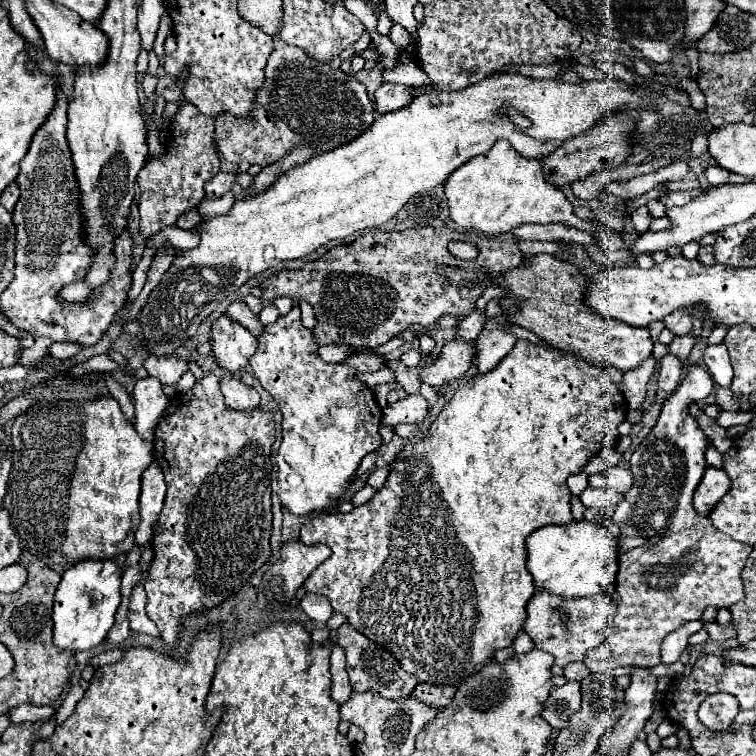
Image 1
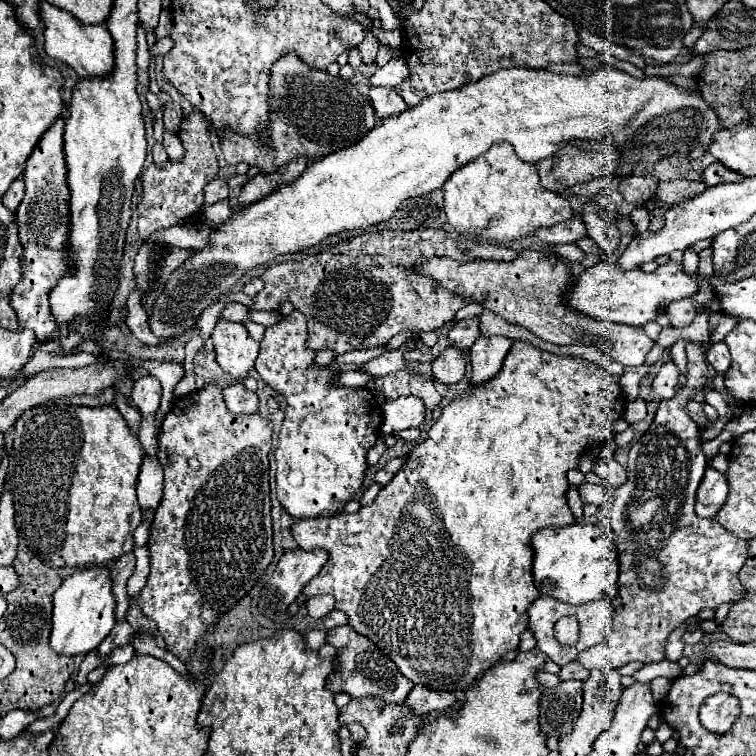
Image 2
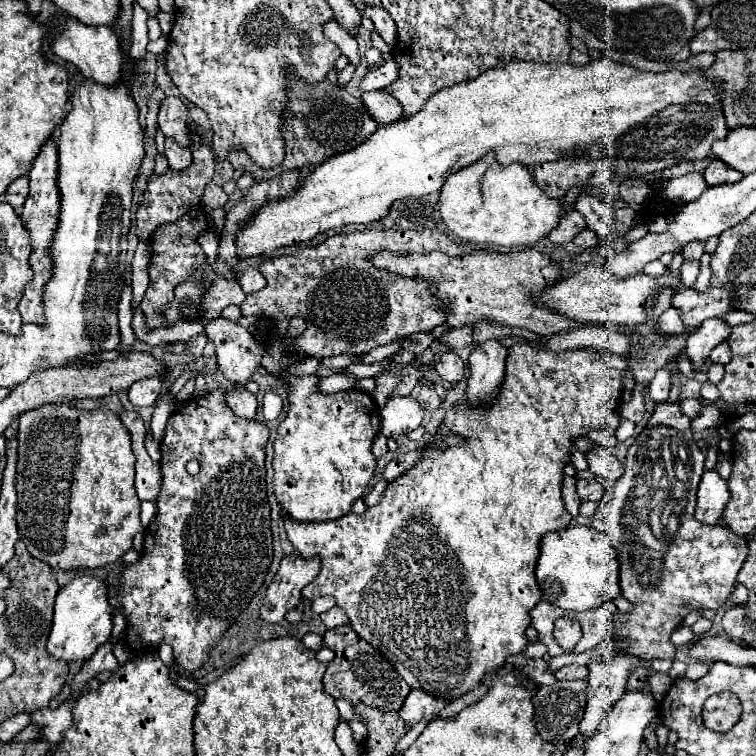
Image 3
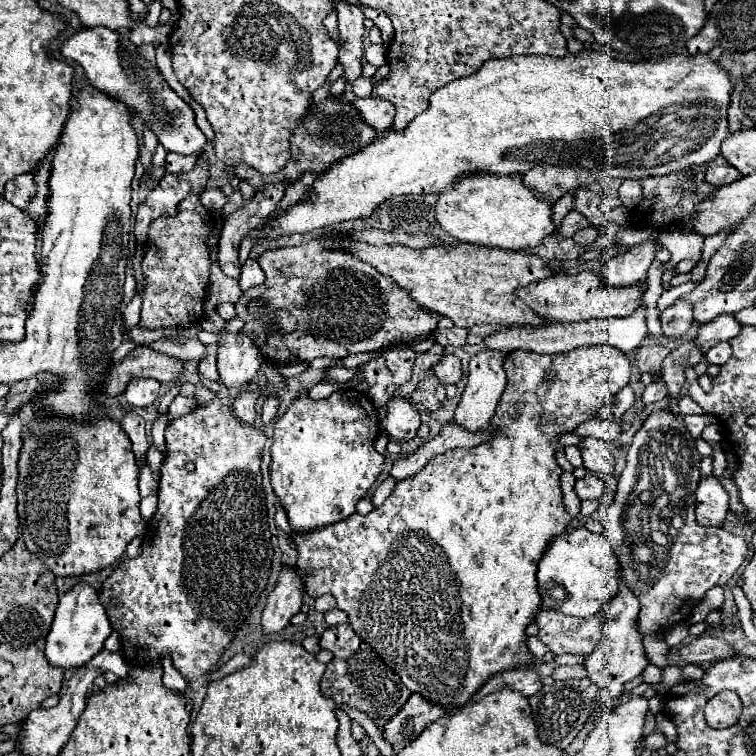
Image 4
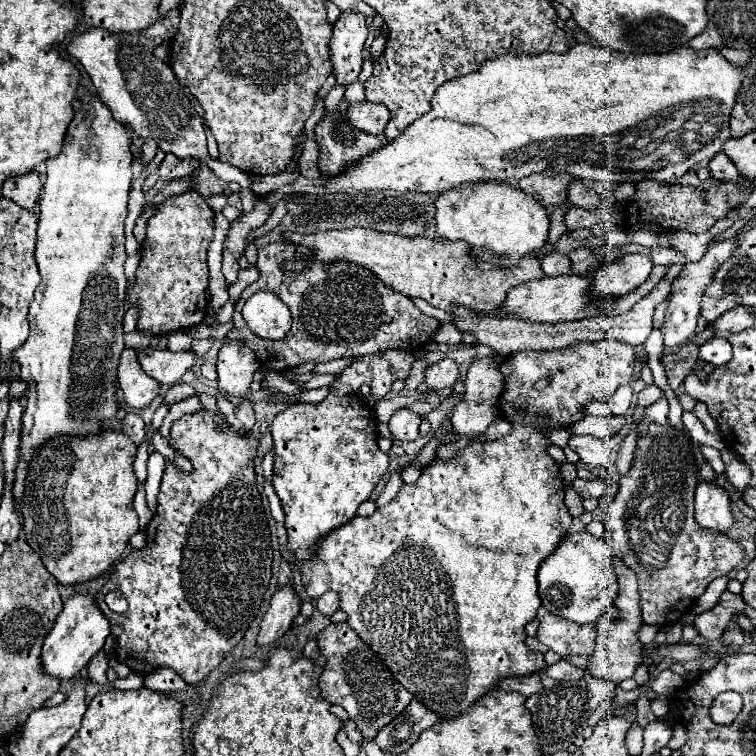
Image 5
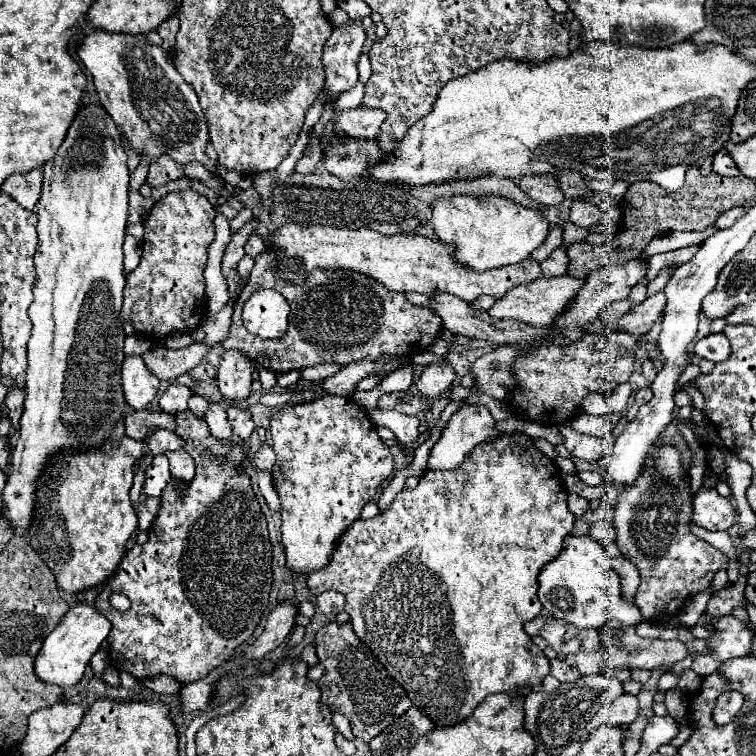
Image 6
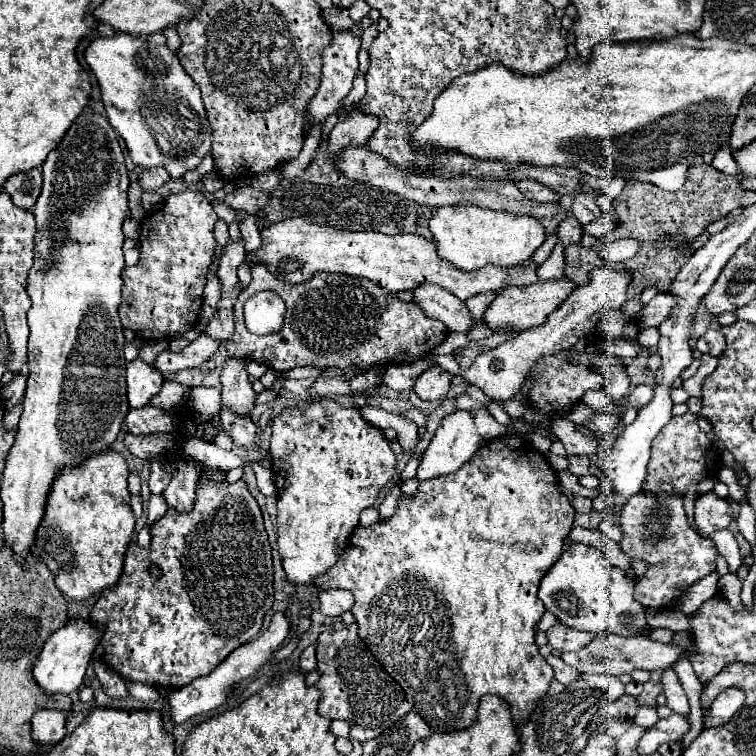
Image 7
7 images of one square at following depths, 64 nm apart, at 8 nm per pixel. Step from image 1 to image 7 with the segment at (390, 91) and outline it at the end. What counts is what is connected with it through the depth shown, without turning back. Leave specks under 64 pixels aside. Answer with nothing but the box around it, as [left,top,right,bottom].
[328,108,378,156]

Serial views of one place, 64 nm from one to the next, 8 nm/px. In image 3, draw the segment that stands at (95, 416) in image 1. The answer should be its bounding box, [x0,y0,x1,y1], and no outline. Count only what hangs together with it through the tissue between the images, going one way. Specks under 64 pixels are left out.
[16,402,142,570]

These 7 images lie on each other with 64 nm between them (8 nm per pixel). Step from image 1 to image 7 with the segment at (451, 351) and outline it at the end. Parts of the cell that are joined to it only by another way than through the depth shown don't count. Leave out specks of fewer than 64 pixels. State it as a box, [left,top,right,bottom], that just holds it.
[414,366,452,400]

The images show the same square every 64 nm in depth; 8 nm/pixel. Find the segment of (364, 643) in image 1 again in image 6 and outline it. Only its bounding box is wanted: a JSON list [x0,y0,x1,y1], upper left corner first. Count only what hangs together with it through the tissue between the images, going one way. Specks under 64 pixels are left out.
[316,622,412,742]

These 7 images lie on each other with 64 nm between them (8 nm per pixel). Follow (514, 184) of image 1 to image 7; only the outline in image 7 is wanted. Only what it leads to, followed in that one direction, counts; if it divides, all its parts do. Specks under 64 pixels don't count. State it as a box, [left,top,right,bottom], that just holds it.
[430,206,546,270]

